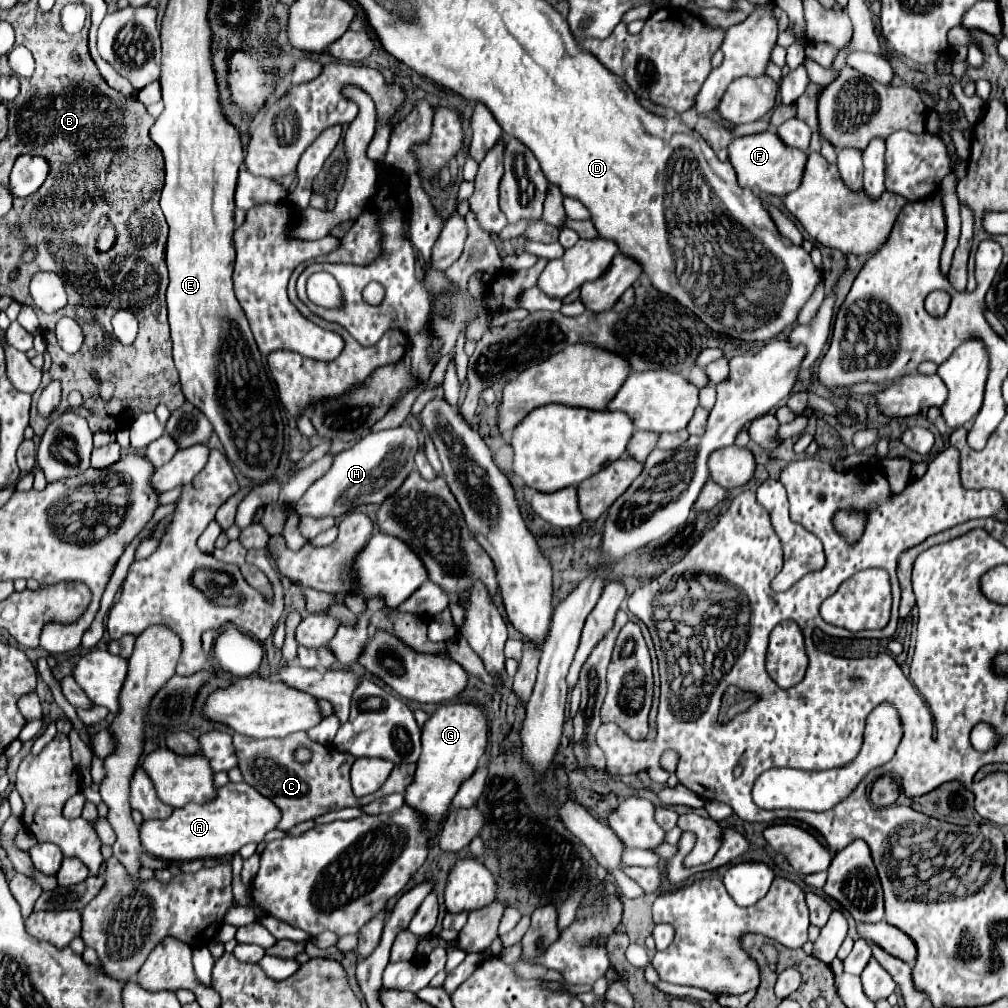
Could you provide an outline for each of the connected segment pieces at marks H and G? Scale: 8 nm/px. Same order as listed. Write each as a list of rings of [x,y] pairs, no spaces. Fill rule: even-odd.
[[[397,427],[375,431],[359,439],[351,449],[337,453],[333,467],[317,479],[307,493],[295,505],[299,515],[313,515],[313,517],[341,517],[365,503],[383,503],[393,491],[401,487],[405,477],[411,469],[415,469],[413,457],[419,449],[417,433],[411,427]]]
[[[471,703],[441,705],[423,725],[423,733],[421,733],[423,751],[417,763],[415,779],[405,791],[405,801],[407,805],[415,807],[427,817],[429,827],[433,829],[437,827],[437,823],[449,809],[451,799],[459,791],[459,785],[475,773],[479,759],[487,749],[487,739],[489,739],[487,729],[489,725],[483,711]]]

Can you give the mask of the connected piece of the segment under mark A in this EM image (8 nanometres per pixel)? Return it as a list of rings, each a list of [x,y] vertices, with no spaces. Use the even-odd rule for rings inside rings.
[[[227,783],[217,789],[215,801],[173,809],[173,815],[163,821],[143,821],[141,843],[147,853],[165,861],[195,861],[195,859],[221,859],[237,853],[247,843],[261,843],[281,819],[279,807],[265,795],[259,795],[247,783]]]

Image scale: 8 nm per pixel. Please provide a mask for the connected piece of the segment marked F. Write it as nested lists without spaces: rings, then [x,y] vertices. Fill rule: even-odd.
[[[773,131],[757,133],[757,135],[747,135],[747,137],[737,137],[729,143],[729,161],[737,173],[739,185],[747,189],[759,189],[767,195],[777,195],[785,197],[787,193],[795,191],[801,183],[803,177],[803,167],[807,161],[807,153],[799,149],[785,147],[781,139]]]

